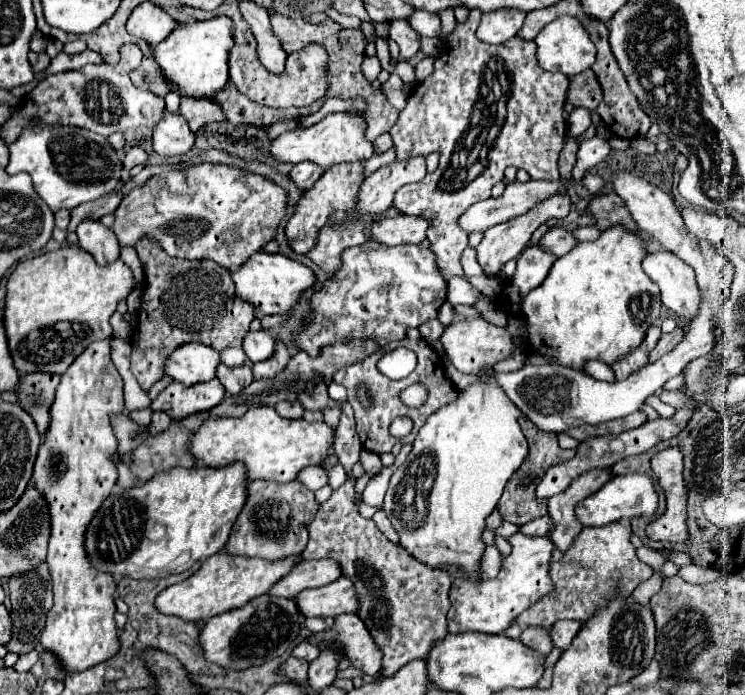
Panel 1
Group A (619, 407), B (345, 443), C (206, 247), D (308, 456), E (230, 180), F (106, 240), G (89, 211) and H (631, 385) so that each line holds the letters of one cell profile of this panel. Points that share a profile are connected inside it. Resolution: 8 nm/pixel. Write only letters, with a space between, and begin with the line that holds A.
A H
B
C E
D
F
G

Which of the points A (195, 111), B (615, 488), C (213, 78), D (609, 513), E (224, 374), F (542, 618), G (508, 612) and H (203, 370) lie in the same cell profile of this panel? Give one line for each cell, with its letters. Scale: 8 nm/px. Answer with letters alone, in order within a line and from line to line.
A
B D
C
E
F
G
H

